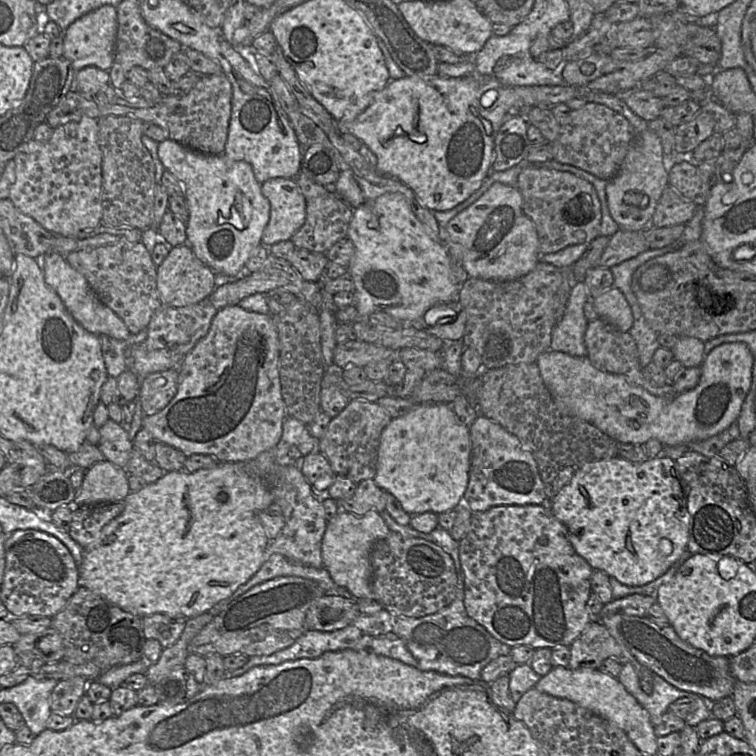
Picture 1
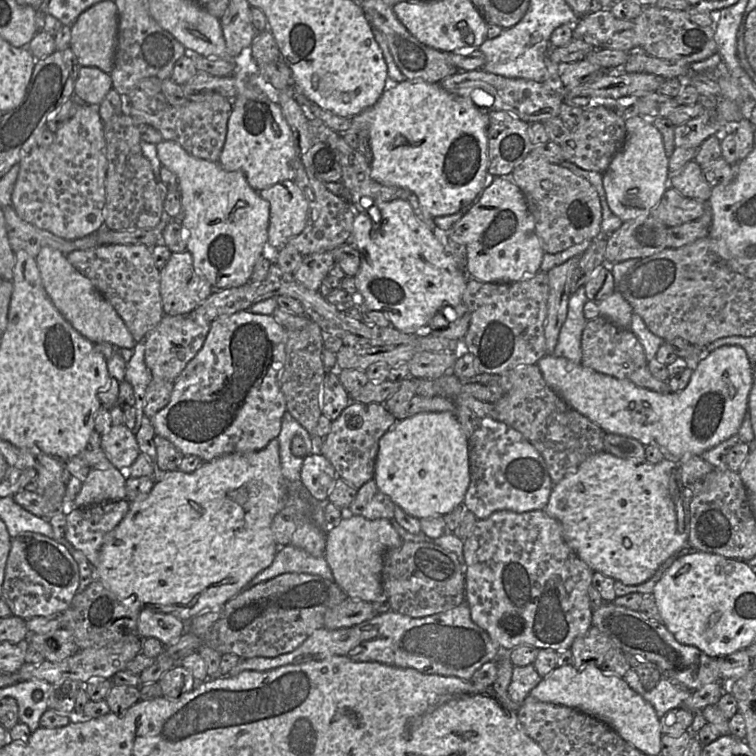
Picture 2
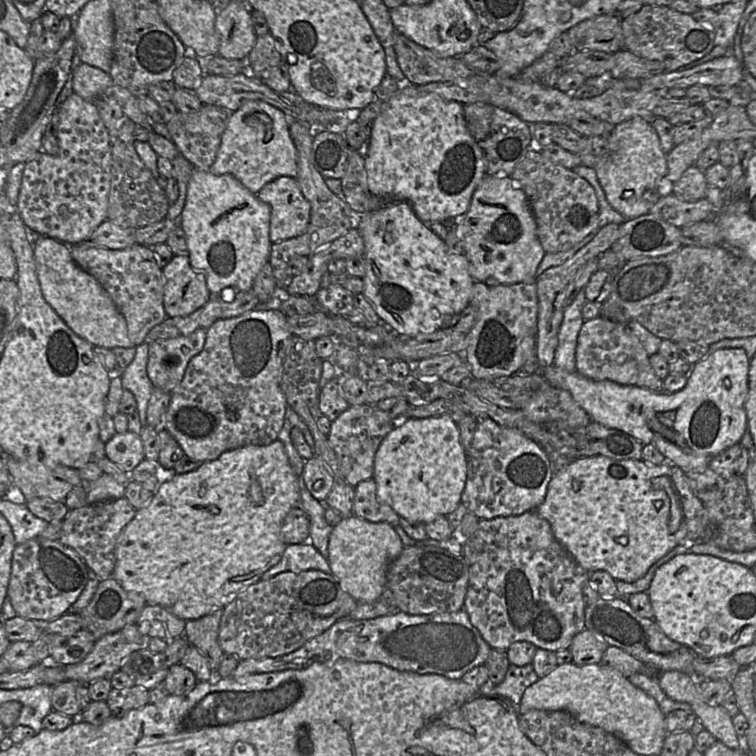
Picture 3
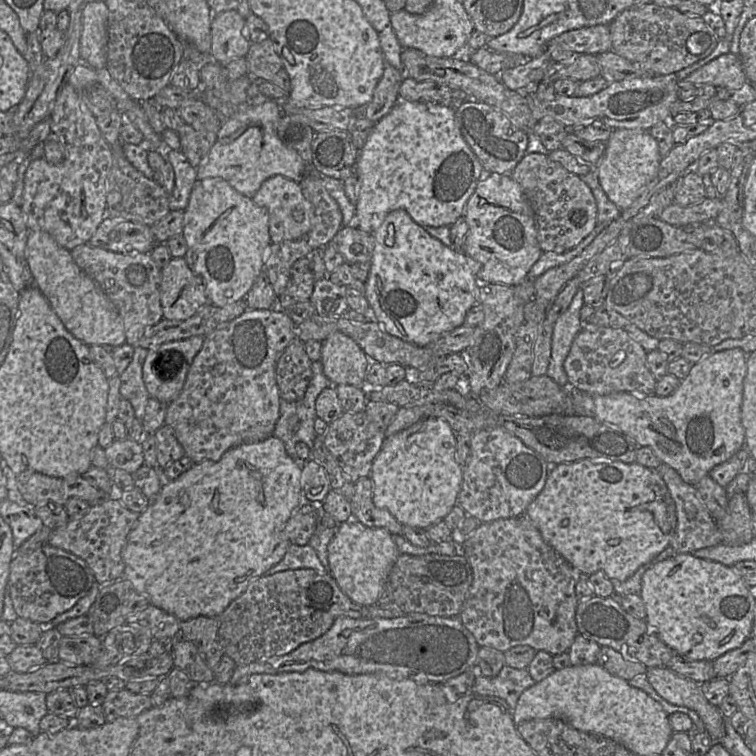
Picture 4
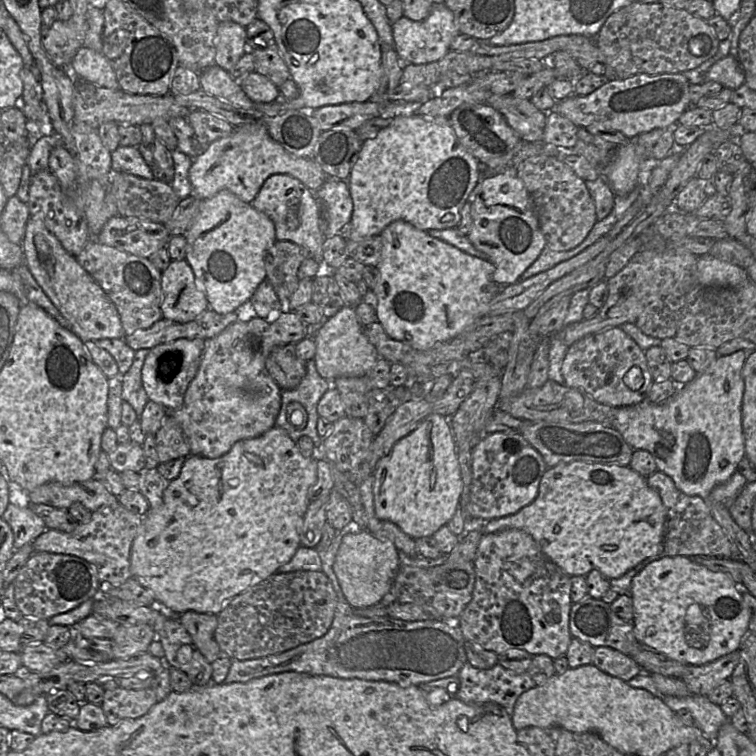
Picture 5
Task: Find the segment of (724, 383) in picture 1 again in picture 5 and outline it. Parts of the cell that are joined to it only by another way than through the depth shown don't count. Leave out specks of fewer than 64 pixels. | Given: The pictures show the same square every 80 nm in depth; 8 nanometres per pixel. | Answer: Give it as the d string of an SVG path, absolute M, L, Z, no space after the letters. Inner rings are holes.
M738 350L717 359L689 383L678 385L675 394L661 403L646 399L632 406L619 407L614 419L614 428L634 450L646 450L655 459L657 470L668 475L675 486L688 496L708 499L712 490L728 480L737 471L738 463L745 454L742 429L742 399L744 380L742 369L752 351Z

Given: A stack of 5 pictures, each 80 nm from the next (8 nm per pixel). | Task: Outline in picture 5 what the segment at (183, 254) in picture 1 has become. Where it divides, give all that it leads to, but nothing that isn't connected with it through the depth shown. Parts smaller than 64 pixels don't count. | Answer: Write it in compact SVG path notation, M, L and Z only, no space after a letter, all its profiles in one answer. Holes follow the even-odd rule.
M171 260L161 275L162 318L187 323L208 308L205 293L196 285L194 272L185 260Z

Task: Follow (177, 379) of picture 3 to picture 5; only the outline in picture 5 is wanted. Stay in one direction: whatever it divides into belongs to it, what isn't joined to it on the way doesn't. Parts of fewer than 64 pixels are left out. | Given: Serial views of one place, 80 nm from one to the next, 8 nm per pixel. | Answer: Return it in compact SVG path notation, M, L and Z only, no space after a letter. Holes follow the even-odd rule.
M178 339L149 350L141 371L143 387L148 399L162 404L168 414L182 406L185 392L199 368L204 342L203 339Z

